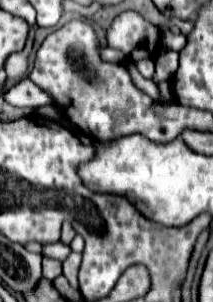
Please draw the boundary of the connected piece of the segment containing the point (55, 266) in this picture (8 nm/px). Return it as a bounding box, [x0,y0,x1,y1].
[43,258,61,280]

